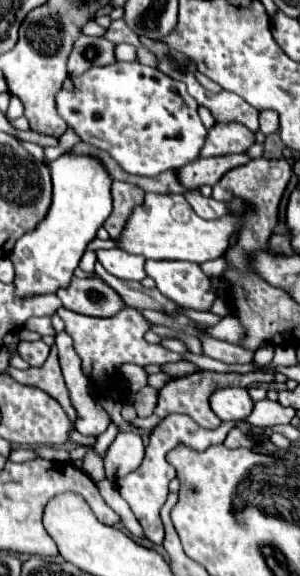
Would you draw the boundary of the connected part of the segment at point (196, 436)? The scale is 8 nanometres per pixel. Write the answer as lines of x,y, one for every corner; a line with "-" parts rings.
170,414
166,418
160,420
158,426
154,426
150,430
150,436
148,436
148,446
146,446
146,456
142,460
142,464
122,476
122,478
116,478
116,486
118,486
118,492
120,496
128,502
132,514
136,516
136,520
142,524
148,540
152,540
154,544
162,544
164,540
164,528
162,528
162,520
160,520
160,508
164,506
166,502
166,496
168,496
168,484
170,480
176,476
176,470
174,466
166,460
166,454
174,448
178,448
180,444
184,444
186,448
192,448
196,452
204,452
208,446
212,444
222,444
226,434
236,426
238,422
222,422
218,428
214,430
206,430
206,428
200,428
192,418
188,418
186,414

